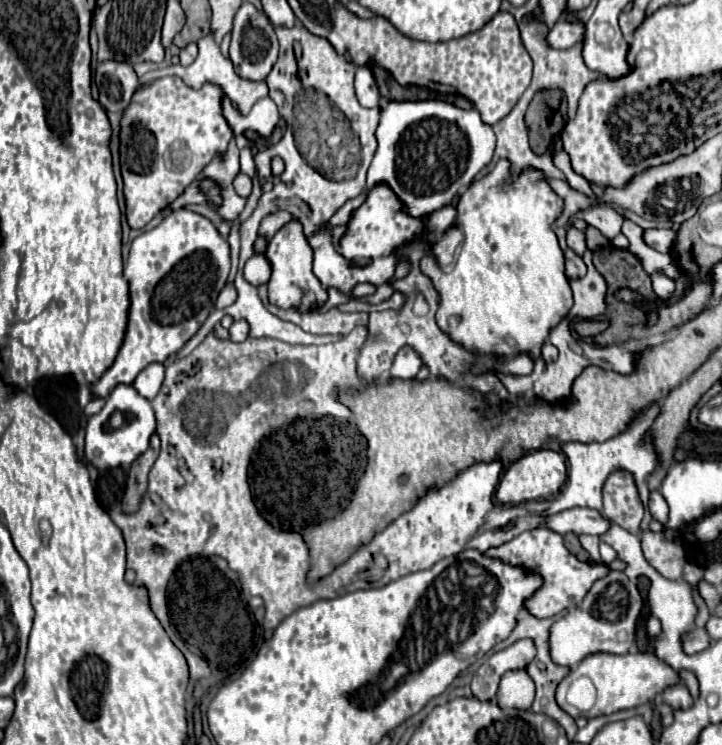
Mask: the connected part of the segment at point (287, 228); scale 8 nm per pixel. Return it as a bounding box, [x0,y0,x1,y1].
[265,220,327,308]

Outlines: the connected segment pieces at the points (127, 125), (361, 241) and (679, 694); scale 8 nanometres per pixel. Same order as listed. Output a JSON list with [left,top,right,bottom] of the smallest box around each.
[[121,76,233,228],[339,182,463,266],[661,684,693,710]]

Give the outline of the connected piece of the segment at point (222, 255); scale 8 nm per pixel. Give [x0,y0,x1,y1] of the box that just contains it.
[91,208,229,398]

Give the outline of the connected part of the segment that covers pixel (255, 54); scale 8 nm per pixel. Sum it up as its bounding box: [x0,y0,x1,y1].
[229,2,279,80]

